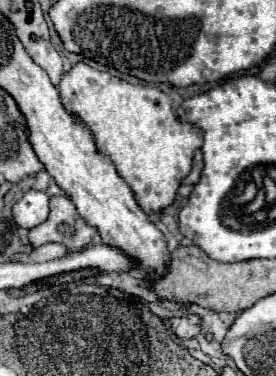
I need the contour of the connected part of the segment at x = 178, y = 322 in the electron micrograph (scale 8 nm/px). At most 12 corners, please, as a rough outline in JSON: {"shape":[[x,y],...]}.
{"shape":[[199,315],[171,317],[177,339],[193,339],[201,331]]}

